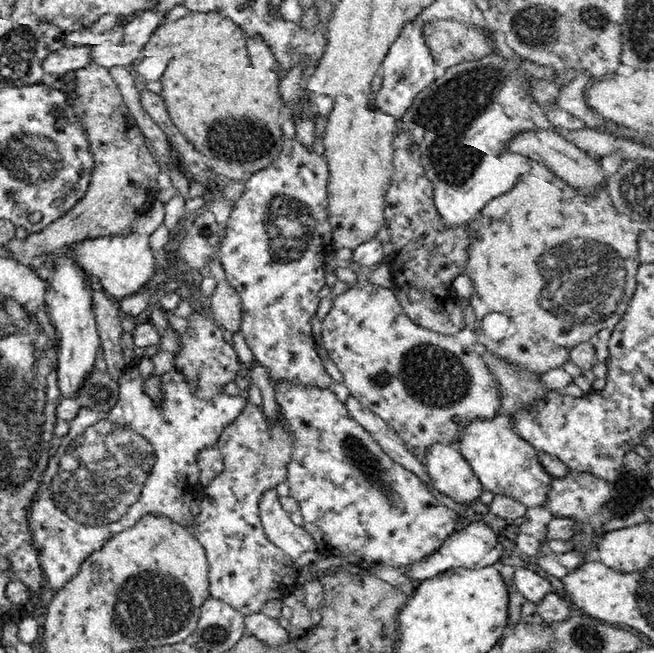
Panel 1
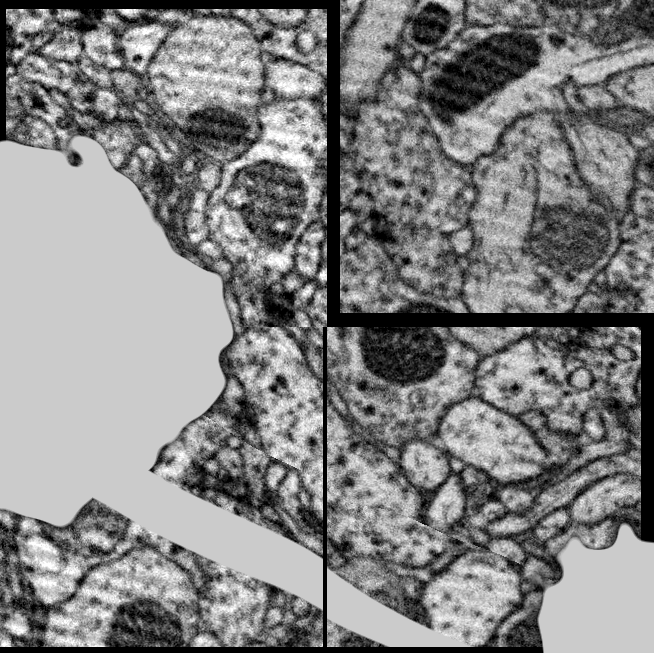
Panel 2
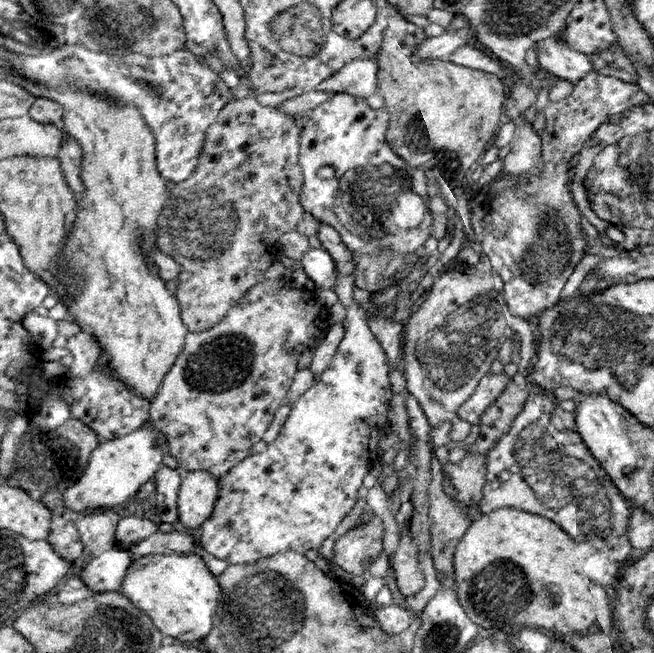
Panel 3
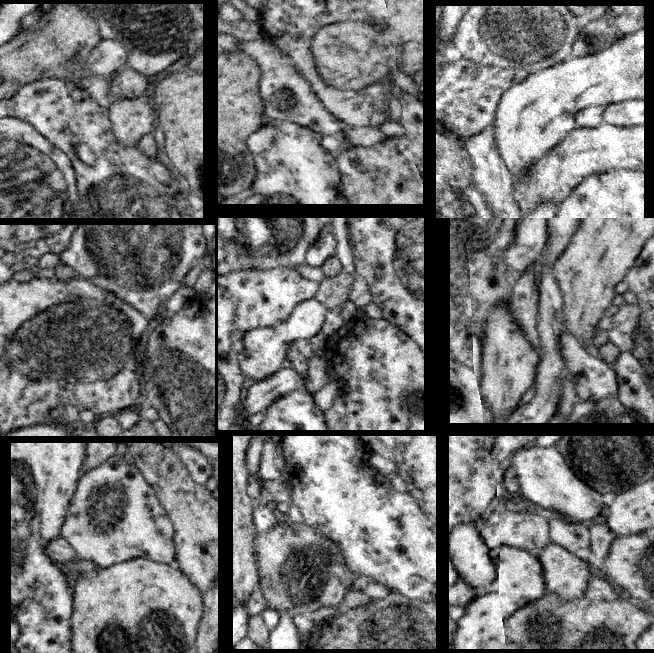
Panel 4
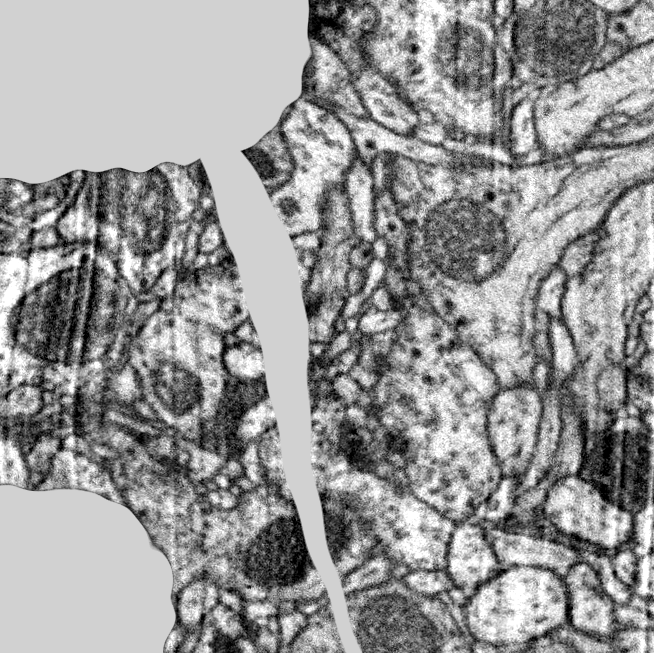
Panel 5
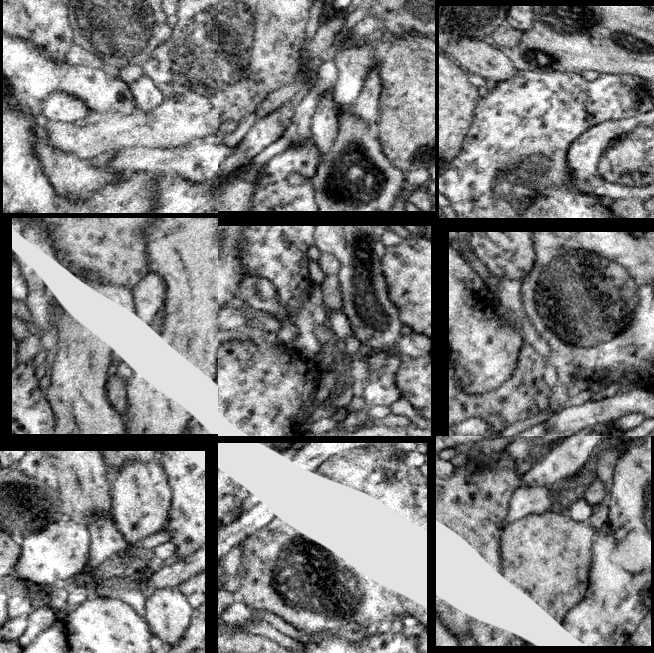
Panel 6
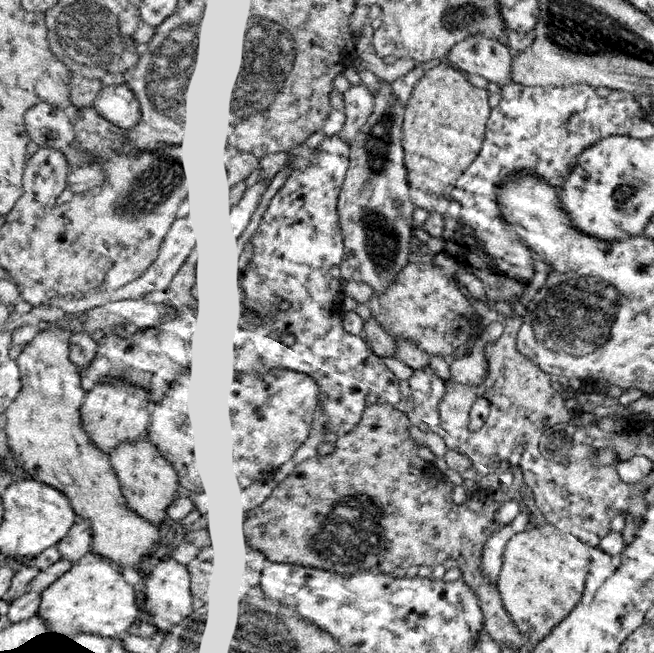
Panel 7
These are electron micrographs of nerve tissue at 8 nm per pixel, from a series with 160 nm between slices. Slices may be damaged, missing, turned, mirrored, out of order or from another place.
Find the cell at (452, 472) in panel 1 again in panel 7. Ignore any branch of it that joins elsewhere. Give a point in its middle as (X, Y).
(168, 589)

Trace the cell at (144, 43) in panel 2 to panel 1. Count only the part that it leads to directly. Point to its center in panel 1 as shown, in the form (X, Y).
(113, 54)

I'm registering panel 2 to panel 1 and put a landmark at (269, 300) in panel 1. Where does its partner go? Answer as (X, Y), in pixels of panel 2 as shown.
(252, 273)

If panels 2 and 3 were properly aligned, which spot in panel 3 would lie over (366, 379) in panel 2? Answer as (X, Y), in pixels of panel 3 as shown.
(256, 387)

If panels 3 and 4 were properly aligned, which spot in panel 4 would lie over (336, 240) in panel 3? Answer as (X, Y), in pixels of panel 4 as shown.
(302, 274)

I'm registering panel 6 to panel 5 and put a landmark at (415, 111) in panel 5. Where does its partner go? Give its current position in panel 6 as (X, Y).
(262, 101)

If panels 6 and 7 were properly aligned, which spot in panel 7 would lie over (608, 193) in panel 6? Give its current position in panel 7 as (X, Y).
(627, 220)

